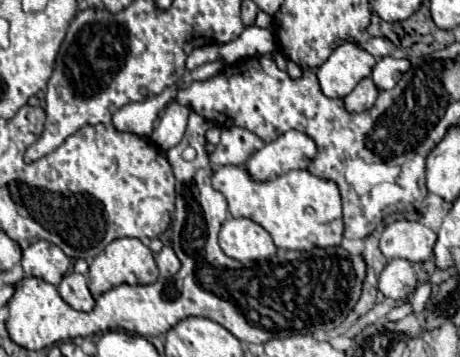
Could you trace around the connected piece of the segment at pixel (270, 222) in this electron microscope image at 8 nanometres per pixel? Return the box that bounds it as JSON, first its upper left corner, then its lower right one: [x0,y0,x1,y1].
[212,167,344,251]

